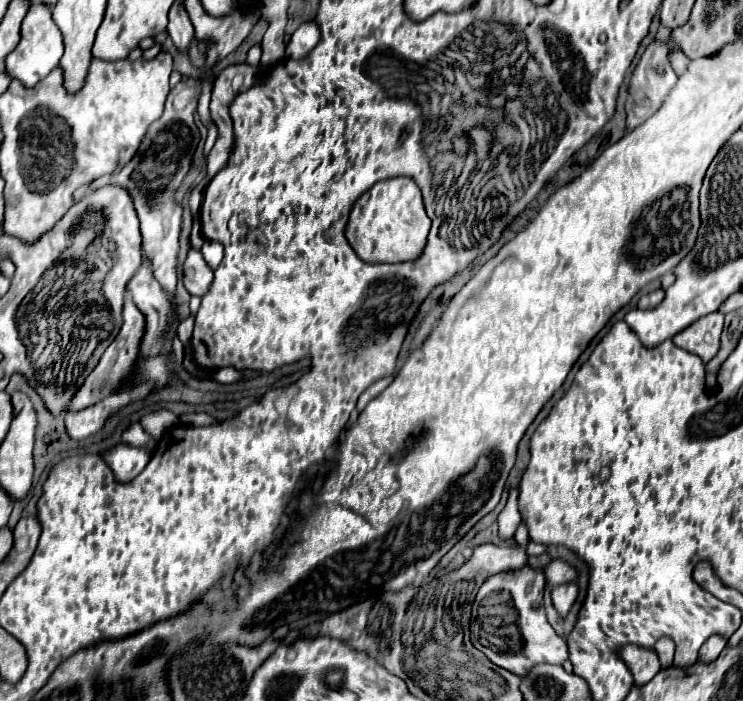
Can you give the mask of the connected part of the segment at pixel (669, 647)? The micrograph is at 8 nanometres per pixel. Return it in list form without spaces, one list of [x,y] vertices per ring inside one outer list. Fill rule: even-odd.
[[[668,636],[660,638],[654,644],[654,650],[658,652],[658,658],[660,658],[662,668],[670,668],[672,666],[672,658],[674,658],[674,642],[672,642],[672,638],[668,638]]]

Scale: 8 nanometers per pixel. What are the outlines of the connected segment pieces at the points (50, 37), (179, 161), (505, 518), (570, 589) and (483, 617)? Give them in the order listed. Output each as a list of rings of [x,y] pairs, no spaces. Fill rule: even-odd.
[[[34,2],[22,22],[18,46],[4,60],[6,62],[4,72],[12,80],[18,80],[22,86],[32,88],[58,66],[60,58],[62,58],[62,32],[54,26],[54,20],[50,18],[50,6],[42,6],[42,2]]]
[[[192,80],[180,82],[176,88],[172,88],[166,98],[164,114],[150,126],[136,156],[122,168],[118,176],[102,176],[96,182],[96,186],[116,184],[130,190],[140,220],[142,256],[150,260],[154,278],[168,290],[174,290],[178,282],[178,238],[182,228],[182,206],[174,200],[174,196],[186,180],[192,164],[192,154],[200,142],[200,132],[194,124],[198,98],[200,84],[192,86]]]
[[[510,488],[508,502],[498,516],[500,536],[502,538],[512,538],[514,530],[518,528],[518,522],[522,522],[522,516],[520,516],[520,510],[518,510],[518,488]]]
[[[570,582],[570,584],[560,584],[552,590],[552,602],[554,602],[554,608],[558,610],[560,616],[566,616],[570,606],[574,604],[578,596],[578,586],[576,582]]]
[[[524,566],[522,570],[508,570],[490,576],[478,590],[472,616],[470,616],[470,636],[474,648],[478,648],[496,666],[522,676],[530,672],[536,664],[562,664],[568,660],[568,644],[560,638],[546,620],[542,606],[546,578],[540,568]]]

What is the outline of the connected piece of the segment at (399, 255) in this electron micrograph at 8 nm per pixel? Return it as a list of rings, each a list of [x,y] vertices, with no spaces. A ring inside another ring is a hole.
[[[392,178],[374,184],[352,206],[346,240],[354,248],[360,260],[370,264],[396,264],[418,258],[426,246],[426,234],[430,232],[430,218],[424,210],[420,188],[412,178]]]

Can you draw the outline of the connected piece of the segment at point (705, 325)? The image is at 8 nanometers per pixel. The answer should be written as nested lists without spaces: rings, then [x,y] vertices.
[[[720,312],[708,314],[706,318],[700,318],[680,334],[672,338],[672,342],[696,356],[702,358],[704,364],[708,364],[720,350],[720,334],[722,334],[724,316]]]

